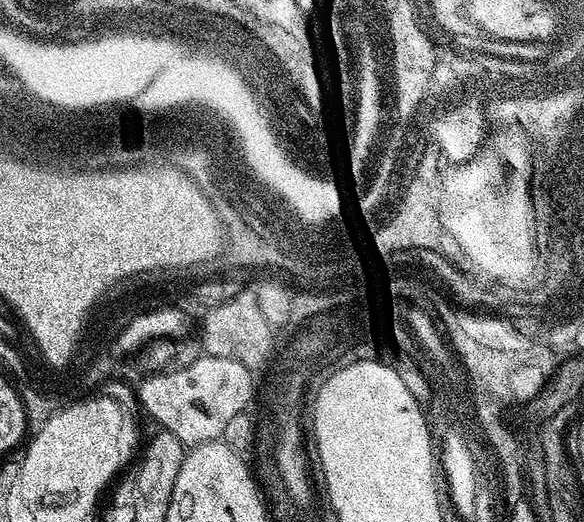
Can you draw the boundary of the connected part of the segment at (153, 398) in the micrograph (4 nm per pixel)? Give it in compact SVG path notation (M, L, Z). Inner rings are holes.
M227 354L200 356L198 361L173 372L158 373L141 379L138 384L138 404L145 408L160 423L163 431L174 434L186 446L210 444L219 441L228 427L240 416L237 409L244 404L250 393L250 374L252 370L242 362L230 358Z

